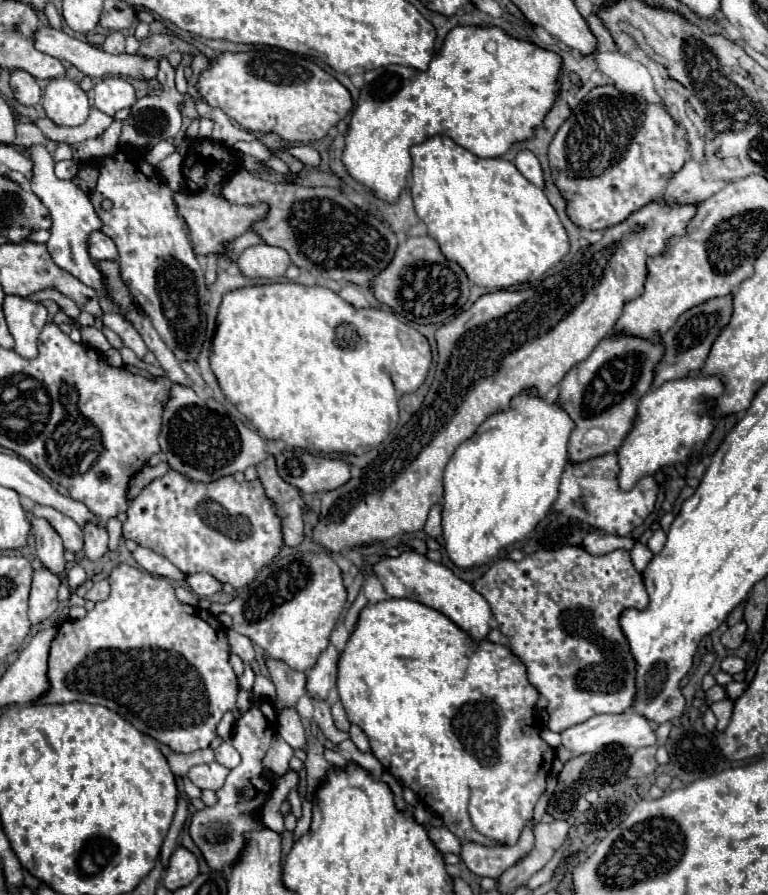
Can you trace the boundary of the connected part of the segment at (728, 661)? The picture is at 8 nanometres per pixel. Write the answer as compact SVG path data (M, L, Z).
M726 657L726 659L722 661L722 671L730 673L730 675L740 673L742 669L744 669L744 659L740 659L740 657Z

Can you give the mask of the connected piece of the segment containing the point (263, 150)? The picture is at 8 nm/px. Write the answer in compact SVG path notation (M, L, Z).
M236 141L234 145L232 145L236 151L240 151L240 153L244 153L244 155L252 155L252 157L256 157L256 159L260 159L260 161L268 161L270 157L274 157L274 153L272 153L272 149L268 149L264 143L260 143L260 141Z

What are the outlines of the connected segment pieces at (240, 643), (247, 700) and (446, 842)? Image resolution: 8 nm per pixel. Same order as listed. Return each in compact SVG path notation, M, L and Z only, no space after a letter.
M232 629L226 631L226 637L228 637L230 651L236 653L242 661L248 661L248 663L252 665L254 673L258 673L260 669L258 669L258 663L256 663L256 659L254 659L254 647L252 647L252 641L246 639L246 635L236 633L236 631L232 631Z
M240 689L240 691L238 691L238 701L236 701L236 707L234 707L235 718L240 718L240 715L242 715L250 705L252 705L252 693Z
M426 827L428 833L430 833L430 839L432 843L438 847L438 851L442 851L444 855L446 853L454 853L454 855L460 855L462 851L462 843L456 835L452 835L446 827Z

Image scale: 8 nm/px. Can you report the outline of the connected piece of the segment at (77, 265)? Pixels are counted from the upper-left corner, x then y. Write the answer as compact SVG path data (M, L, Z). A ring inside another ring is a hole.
M34 147L34 151L18 151L20 155L26 155L26 159L32 161L32 191L40 197L40 201L48 207L50 215L52 215L52 229L50 229L50 239L46 243L50 257L54 259L54 263L72 273L76 279L80 279L82 283L94 287L96 291L104 289L102 283L102 273L96 269L94 259L88 255L88 233L100 229L100 219L94 213L94 207L88 199L88 195L74 183L74 181L62 181L54 175L54 159L50 155L50 151L46 151L46 147Z

